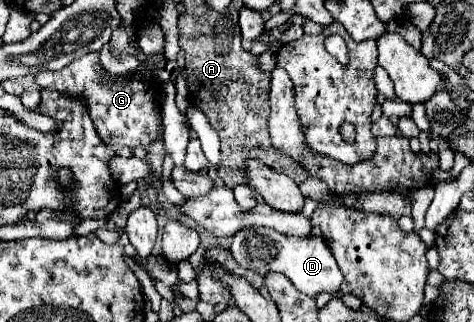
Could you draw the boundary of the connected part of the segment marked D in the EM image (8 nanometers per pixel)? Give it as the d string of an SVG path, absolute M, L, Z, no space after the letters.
M246 228L234 236L230 254L240 266L256 270L260 276L270 270L288 276L292 284L308 296L316 296L318 292L338 292L340 284L344 282L344 276L334 260L328 242L324 240L324 236L318 234L310 234L304 238L278 234L270 228Z

